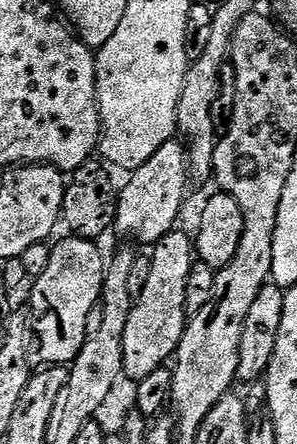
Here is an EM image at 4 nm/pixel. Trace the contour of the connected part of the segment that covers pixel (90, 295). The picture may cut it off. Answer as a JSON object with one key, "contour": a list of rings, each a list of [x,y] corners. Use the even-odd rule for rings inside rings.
{"contour":[[[68,235],[66,239],[52,247],[45,274],[34,277],[30,285],[29,319],[33,335],[29,355],[39,366],[67,366],[79,357],[81,346],[88,337],[89,310],[100,303],[103,295],[105,256],[103,260],[100,245],[80,236]]]}

